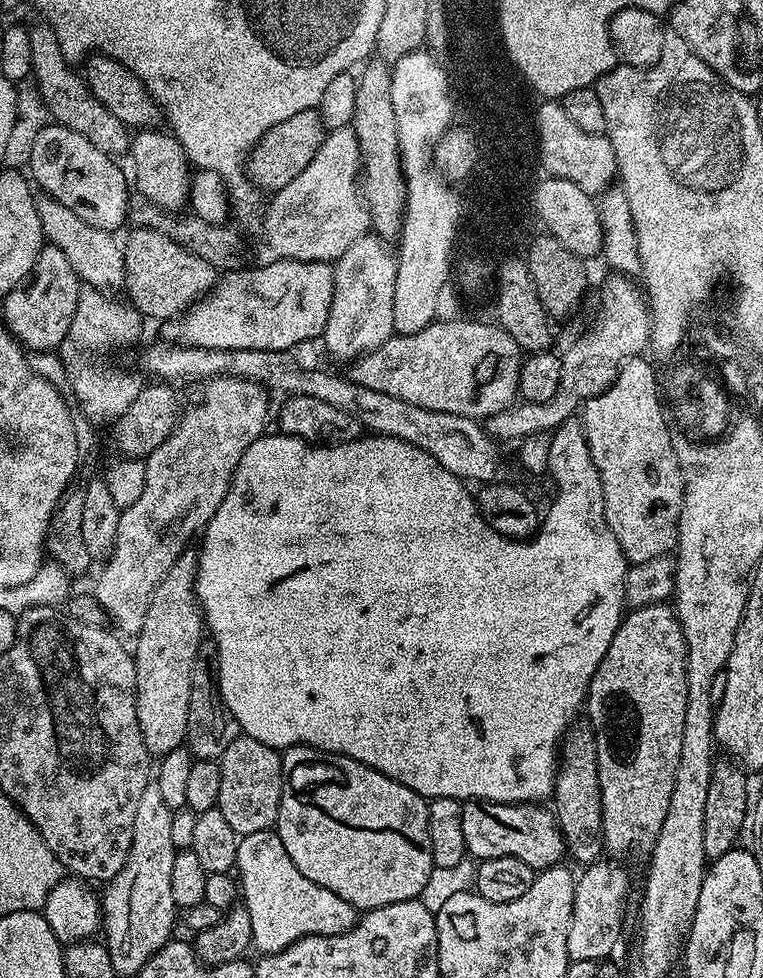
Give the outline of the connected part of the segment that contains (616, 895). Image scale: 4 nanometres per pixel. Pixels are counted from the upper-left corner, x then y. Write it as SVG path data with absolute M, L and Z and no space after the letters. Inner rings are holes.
M601 858L589 864L576 876L574 914L568 935L568 959L604 962L616 948L624 932L624 911L628 908L628 872L623 863ZM616 863L616 864L615 864Z

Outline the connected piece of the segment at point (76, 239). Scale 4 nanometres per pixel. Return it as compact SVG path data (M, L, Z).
M37 195L36 209L38 210L38 218L42 222L45 241L58 246L58 250L62 250L62 254L66 254L70 266L74 266L74 274L81 282L87 287L101 290L112 290L108 288L123 289L125 287L124 250L121 241L119 239L116 241L117 237L113 233L98 230L98 226L90 226L90 222L85 222L83 218L78 218L78 214L74 214L74 210L69 210L66 206L62 206L62 202L58 202L53 196Z

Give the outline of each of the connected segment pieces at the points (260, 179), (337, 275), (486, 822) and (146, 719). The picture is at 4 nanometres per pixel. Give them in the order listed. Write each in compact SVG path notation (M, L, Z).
M316 108L302 110L294 114L294 118L286 118L286 122L278 122L266 134L262 134L260 141L255 144L248 154L246 161L246 175L252 181L252 185L260 189L264 194L275 194L286 186L286 182L291 182L293 178L298 178L302 170L318 154L318 146L322 146L326 129L324 119L320 117Z
M366 234L362 238L358 238L358 242L354 242L354 246L350 246L350 250L346 250L346 254L342 254L342 258L335 261L334 264L334 298L332 299L332 309L328 315L328 321L324 327L324 335L322 343L324 348L336 360L345 360L351 362L357 356L364 356L367 352L373 352L378 346L382 346L382 342L386 342L392 335L394 335L394 282L396 281L396 256L392 252L389 245L375 234Z
M465 800L462 810L462 834L466 837L468 856L477 861L490 858L522 858L526 866L537 870L557 867L560 859L565 859L566 847L564 835L560 832L560 823L556 821L556 813L551 807L540 802L531 804L495 804L489 800Z
M185 550L184 553L166 570L166 578L158 582L150 598L150 610L142 622L142 630L134 638L134 659L136 662L136 709L138 726L146 742L149 757L159 758L170 754L170 750L185 743L188 731L186 718L190 714L190 686L192 685L192 663L199 657L202 641L206 636L206 625L196 602L196 557L197 553Z

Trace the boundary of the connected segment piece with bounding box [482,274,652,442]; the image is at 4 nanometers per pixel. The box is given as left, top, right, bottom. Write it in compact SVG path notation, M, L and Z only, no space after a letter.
M612 274L609 277L600 288L600 313L597 314L592 329L585 336L578 337L560 356L562 382L554 398L550 398L550 402L524 400L487 417L482 427L493 440L519 442L530 434L555 432L562 422L573 419L581 411L585 400L602 394L615 382L625 360L639 357L643 353L640 351L649 347L652 338L652 313L645 293L638 287L635 279L623 274Z

